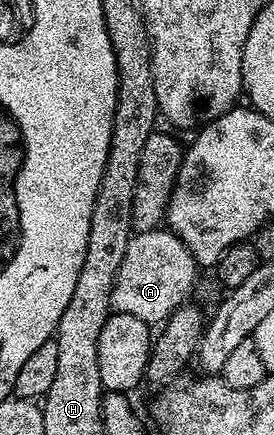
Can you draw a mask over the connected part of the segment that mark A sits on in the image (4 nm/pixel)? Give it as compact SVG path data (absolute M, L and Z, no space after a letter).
M138 231L129 241L127 253L123 253L123 265L119 265L109 306L116 313L131 313L131 317L139 317L139 321L150 325L164 324L165 320L188 300L185 298L192 293L193 286L197 283L197 271L199 272L199 264L195 261L191 249L187 249L187 245L179 241L174 231Z

